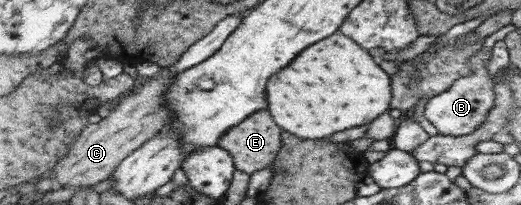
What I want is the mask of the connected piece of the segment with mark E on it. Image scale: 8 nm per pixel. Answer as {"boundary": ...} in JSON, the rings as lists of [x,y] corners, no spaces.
{"boundary":[[[265,110],[226,131],[219,146],[233,155],[239,170],[255,174],[275,162],[283,147],[281,132],[275,118]]]}

